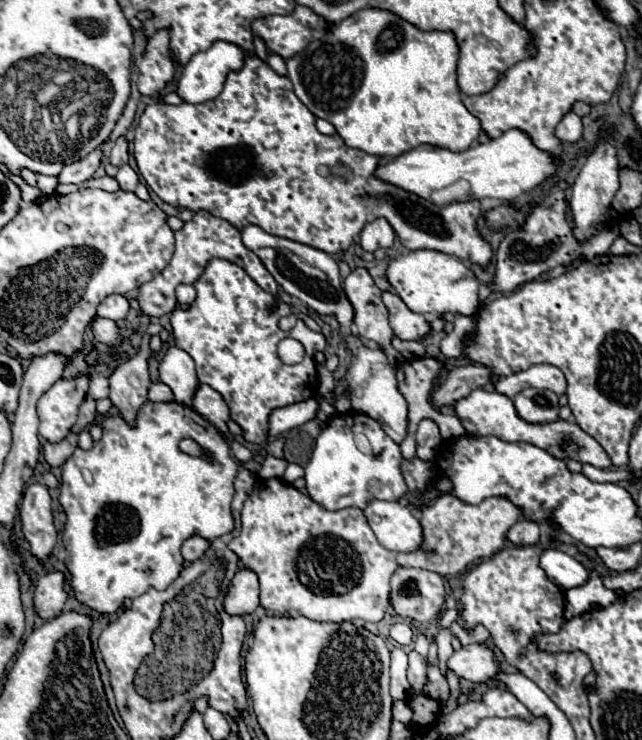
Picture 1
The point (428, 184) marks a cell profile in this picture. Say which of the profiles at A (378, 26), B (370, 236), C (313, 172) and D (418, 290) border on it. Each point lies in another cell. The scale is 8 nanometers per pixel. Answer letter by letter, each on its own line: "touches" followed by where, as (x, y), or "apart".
A: touches (432, 145)
B: apart
C: touches (396, 185)
D: apart

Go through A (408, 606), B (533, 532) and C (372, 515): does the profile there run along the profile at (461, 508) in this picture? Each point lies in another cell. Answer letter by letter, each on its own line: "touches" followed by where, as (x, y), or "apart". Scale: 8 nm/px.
A: touches (423, 568)
B: touches (511, 527)
C: touches (422, 538)

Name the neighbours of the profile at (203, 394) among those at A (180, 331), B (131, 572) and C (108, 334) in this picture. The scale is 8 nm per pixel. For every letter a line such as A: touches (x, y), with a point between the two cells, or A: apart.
A: touches (221, 396)
B: touches (207, 420)
C: apart

